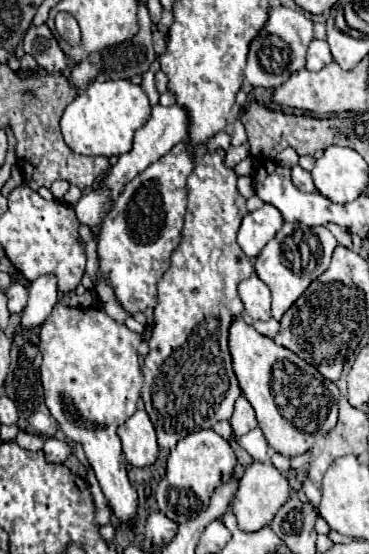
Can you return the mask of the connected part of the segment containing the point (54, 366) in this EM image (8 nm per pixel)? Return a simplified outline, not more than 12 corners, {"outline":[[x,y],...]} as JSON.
{"outline":[[60,302],[42,324],[46,406],[112,512],[138,494],[116,430],[144,382],[140,334]]}

